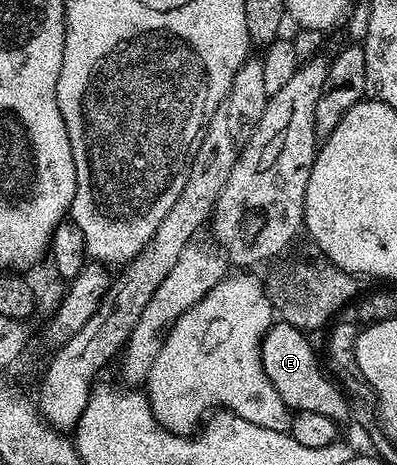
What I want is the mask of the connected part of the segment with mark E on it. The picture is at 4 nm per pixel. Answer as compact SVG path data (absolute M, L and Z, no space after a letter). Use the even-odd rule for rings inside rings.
M279 320L272 324L263 337L265 376L273 380L273 388L277 388L281 400L292 411L321 412L321 416L329 416L336 424L343 424L347 418L347 398L342 394L344 391L329 377L328 371L319 367L319 358L307 338L310 337L304 331L290 326L288 322Z

